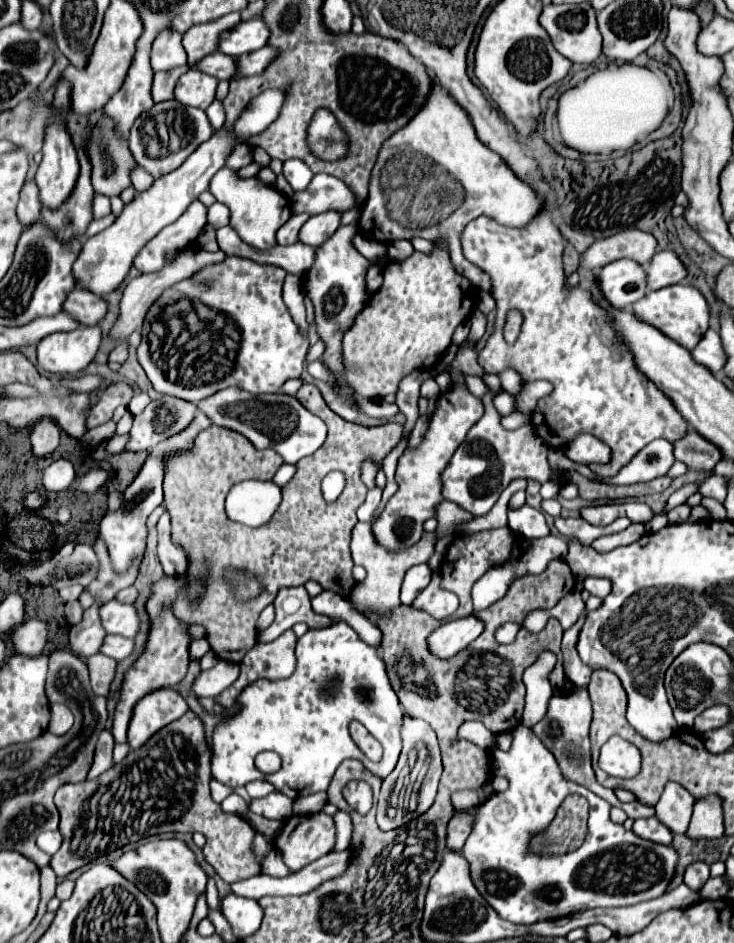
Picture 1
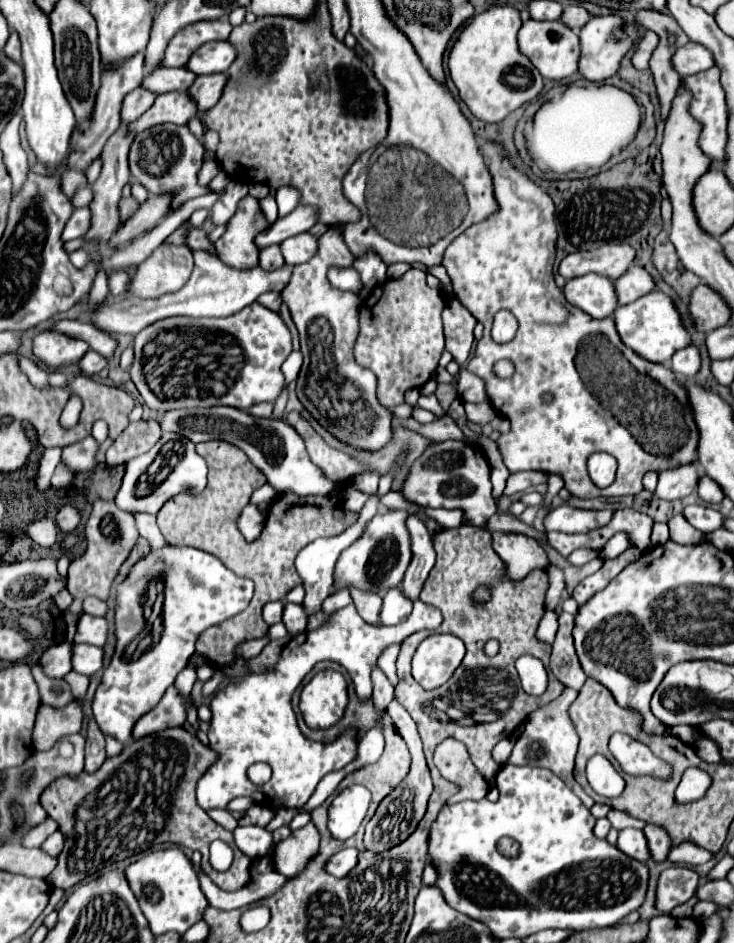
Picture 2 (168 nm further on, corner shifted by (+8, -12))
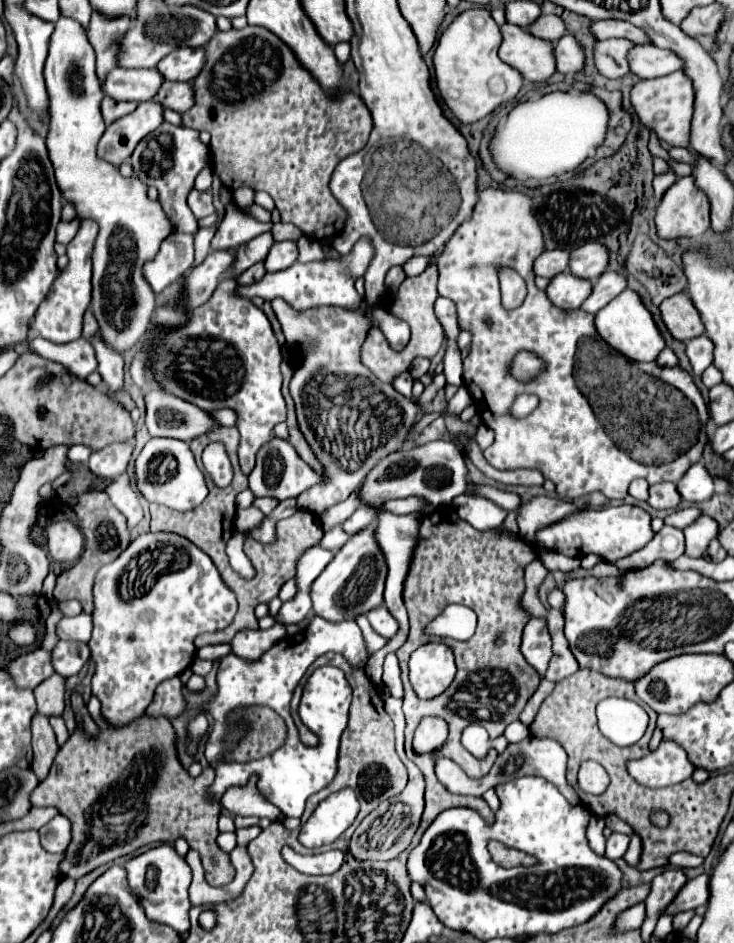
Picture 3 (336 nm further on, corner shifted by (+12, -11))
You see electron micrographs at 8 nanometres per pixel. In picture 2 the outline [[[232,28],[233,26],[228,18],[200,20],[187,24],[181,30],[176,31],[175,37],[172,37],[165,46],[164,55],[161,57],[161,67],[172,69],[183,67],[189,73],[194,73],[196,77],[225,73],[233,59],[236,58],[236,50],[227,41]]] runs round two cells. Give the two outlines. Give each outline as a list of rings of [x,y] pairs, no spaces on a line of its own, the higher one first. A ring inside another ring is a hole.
[[[229,19],[200,20],[176,31],[175,37],[165,46],[161,67],[184,67],[193,51],[210,41],[227,41],[233,26]]]
[[[210,41],[193,51],[183,69],[202,76],[216,73],[225,73],[236,58],[236,50],[228,41]]]

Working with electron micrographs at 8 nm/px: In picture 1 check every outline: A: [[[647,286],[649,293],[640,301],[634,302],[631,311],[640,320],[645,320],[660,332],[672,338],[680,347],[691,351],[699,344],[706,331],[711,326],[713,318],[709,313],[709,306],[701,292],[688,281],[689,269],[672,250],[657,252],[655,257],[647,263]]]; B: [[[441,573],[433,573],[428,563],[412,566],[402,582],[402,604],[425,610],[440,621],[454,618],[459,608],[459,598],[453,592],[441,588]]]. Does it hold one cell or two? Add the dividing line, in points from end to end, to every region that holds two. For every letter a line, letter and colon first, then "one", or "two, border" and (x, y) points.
A: two, border (688, 281), (673, 283), (649, 291)
B: two, border (433, 573), (428, 584), (411, 602), (411, 605)

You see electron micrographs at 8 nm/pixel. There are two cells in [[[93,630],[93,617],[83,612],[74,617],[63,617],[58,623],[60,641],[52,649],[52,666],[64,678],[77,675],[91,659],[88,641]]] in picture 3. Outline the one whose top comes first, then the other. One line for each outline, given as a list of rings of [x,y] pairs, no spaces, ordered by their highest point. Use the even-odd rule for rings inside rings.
[[[83,612],[74,617],[63,617],[58,623],[57,634],[60,640],[72,640],[88,643],[93,630],[93,617]]]
[[[60,640],[52,649],[52,666],[64,678],[77,675],[91,659],[88,643]]]

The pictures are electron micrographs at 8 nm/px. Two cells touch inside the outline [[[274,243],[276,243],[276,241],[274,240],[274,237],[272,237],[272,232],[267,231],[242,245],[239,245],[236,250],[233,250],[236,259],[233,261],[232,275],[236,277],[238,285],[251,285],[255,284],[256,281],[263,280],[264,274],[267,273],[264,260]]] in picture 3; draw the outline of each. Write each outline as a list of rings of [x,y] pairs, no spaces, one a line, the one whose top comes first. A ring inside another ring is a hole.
[[[267,231],[239,245],[236,250],[233,250],[236,259],[233,261],[232,275],[235,277],[240,276],[240,274],[250,268],[251,265],[265,260],[269,249],[271,249],[274,243],[276,243],[276,241],[274,237],[272,237],[272,232]]]
[[[262,260],[251,265],[250,268],[242,272],[240,276],[237,276],[236,281],[238,285],[255,284],[256,281],[263,280],[265,273],[267,273],[267,270],[265,269],[264,260]]]

